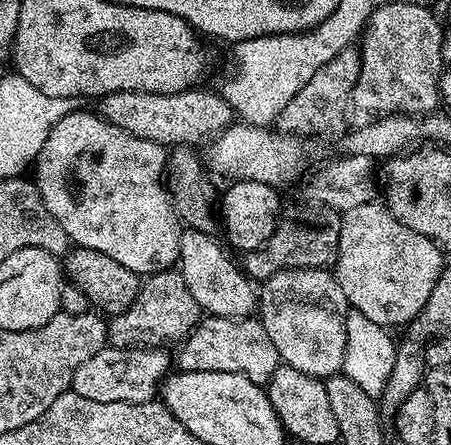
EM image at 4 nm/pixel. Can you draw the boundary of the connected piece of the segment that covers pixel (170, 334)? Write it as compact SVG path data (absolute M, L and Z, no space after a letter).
M175 268L153 273L141 284L134 303L125 313L115 314L107 322L110 341L116 347L164 347L167 341L183 342L200 324L202 310L194 303L186 279Z

